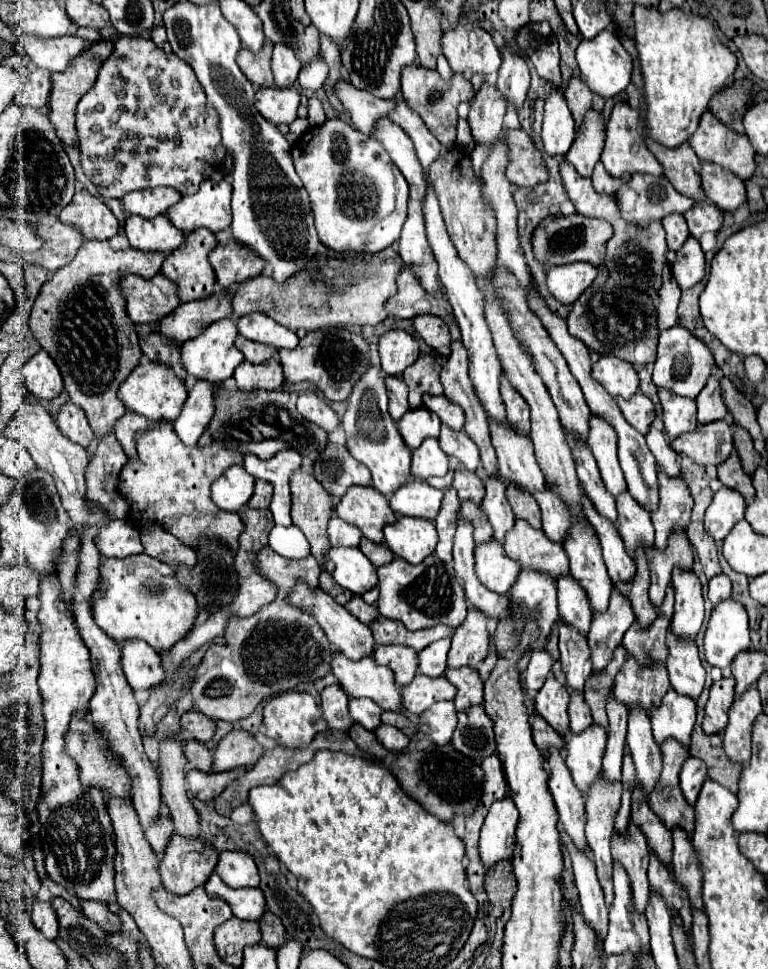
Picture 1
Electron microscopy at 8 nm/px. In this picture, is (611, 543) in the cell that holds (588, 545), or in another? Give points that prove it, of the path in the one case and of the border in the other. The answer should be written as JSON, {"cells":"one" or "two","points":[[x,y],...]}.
{"cells":"two","points":[[592,530],[598,534],[599,544],[601,544],[602,546],[603,560],[606,564],[608,575],[610,576],[610,579],[613,581],[614,585]]}

